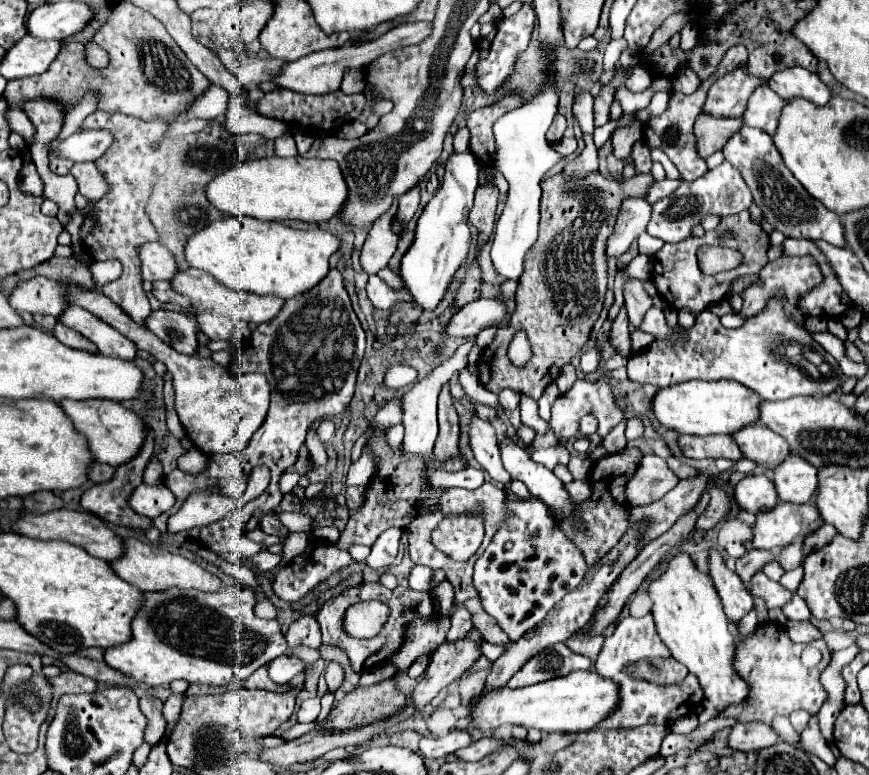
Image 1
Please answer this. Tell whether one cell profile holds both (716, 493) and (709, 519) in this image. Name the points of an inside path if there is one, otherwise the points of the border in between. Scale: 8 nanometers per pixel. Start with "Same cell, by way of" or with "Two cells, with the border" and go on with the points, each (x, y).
Same cell, by way of (717, 515)

